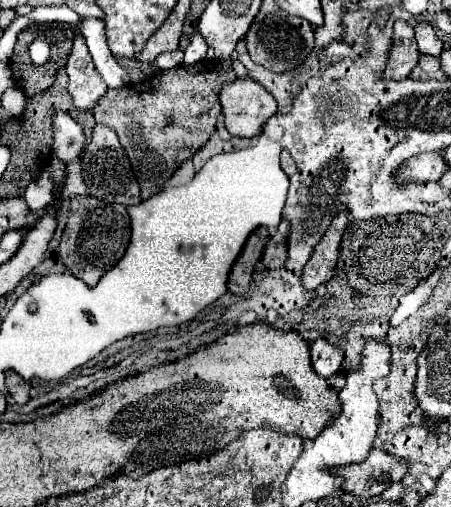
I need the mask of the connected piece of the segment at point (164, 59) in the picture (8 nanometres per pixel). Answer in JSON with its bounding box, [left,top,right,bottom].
[154,49,184,70]

